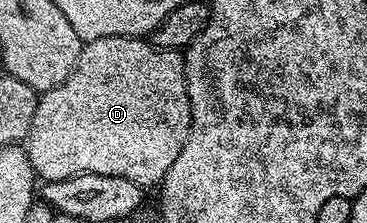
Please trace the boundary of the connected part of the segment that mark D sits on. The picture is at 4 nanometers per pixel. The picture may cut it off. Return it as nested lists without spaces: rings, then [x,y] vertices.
[[[116,35],[115,37],[99,37],[88,40],[82,46],[81,55],[77,59],[75,69],[58,87],[44,92],[38,98],[35,117],[31,117],[31,129],[27,136],[29,160],[33,166],[34,176],[45,183],[54,183],[60,179],[73,179],[76,175],[102,175],[103,177],[123,177],[142,189],[156,188],[165,178],[167,169],[175,165],[175,157],[183,153],[183,145],[187,145],[187,133],[191,129],[191,101],[187,97],[187,81],[185,80],[185,57],[180,50],[154,47],[145,37]]]

